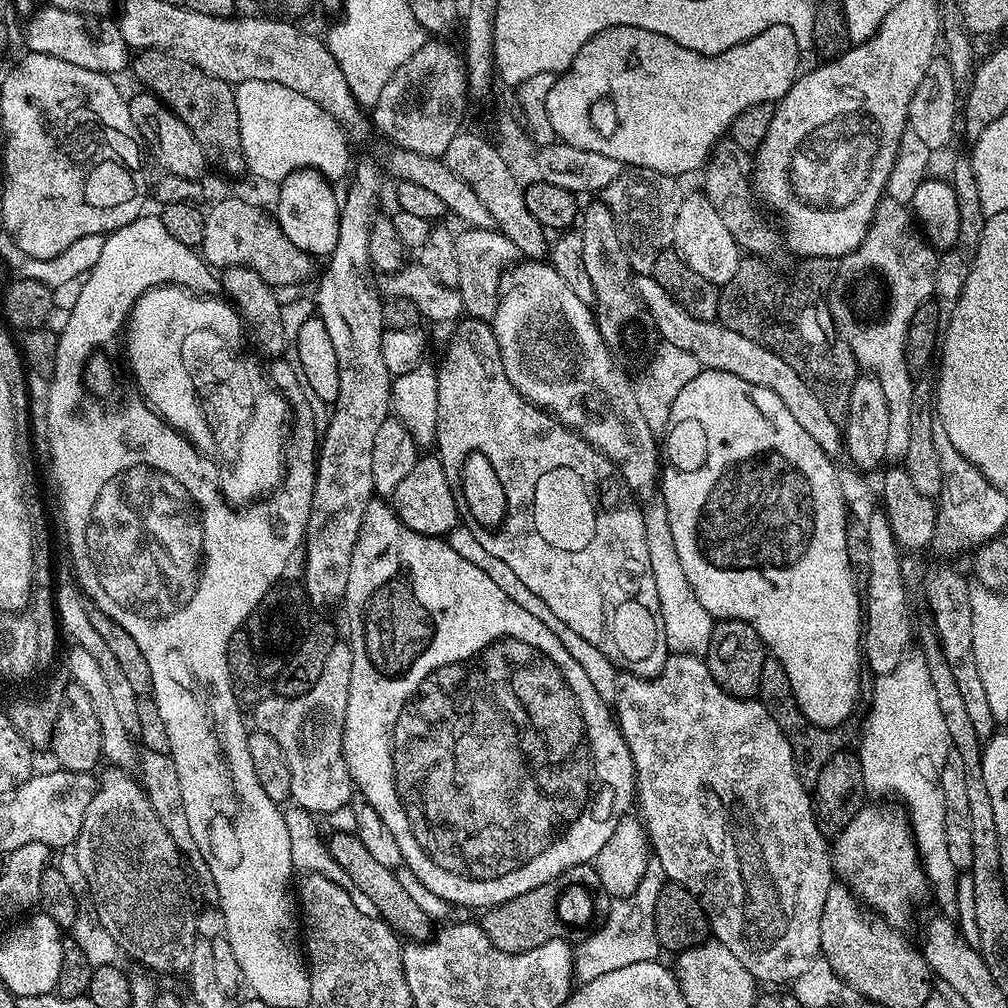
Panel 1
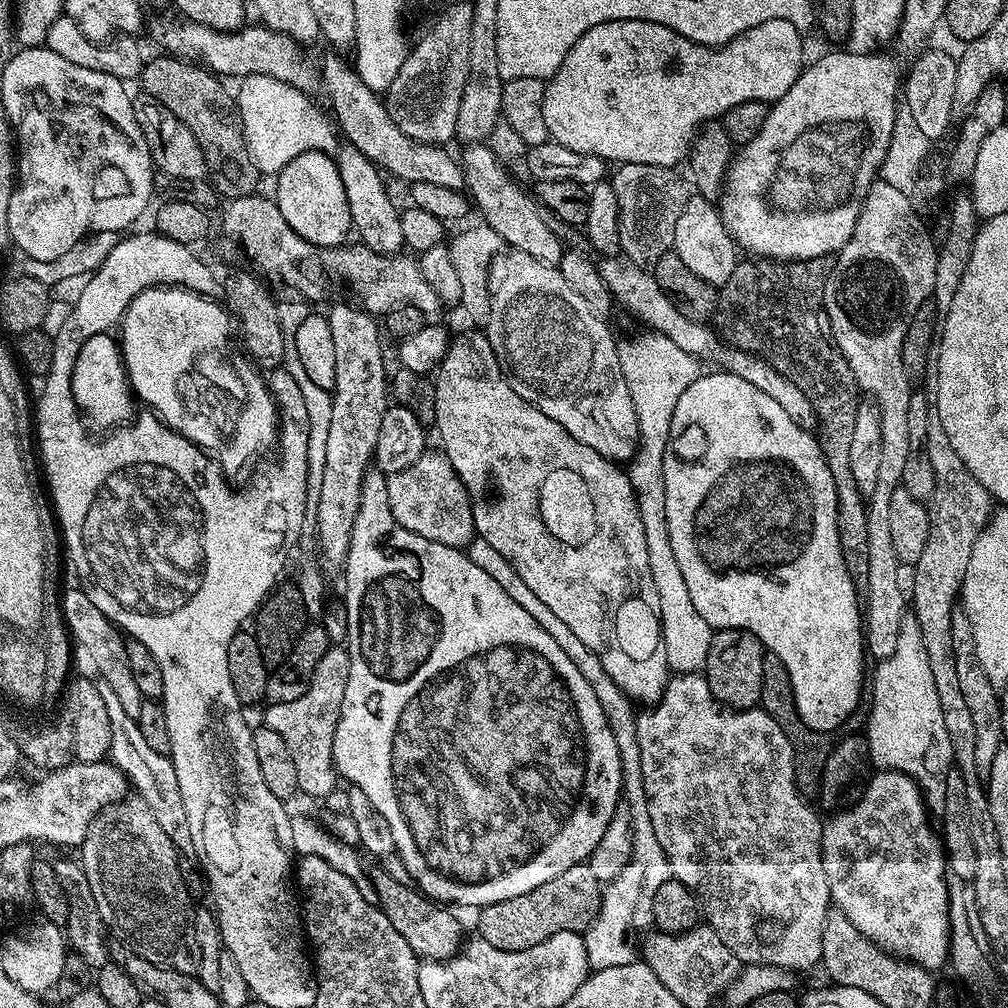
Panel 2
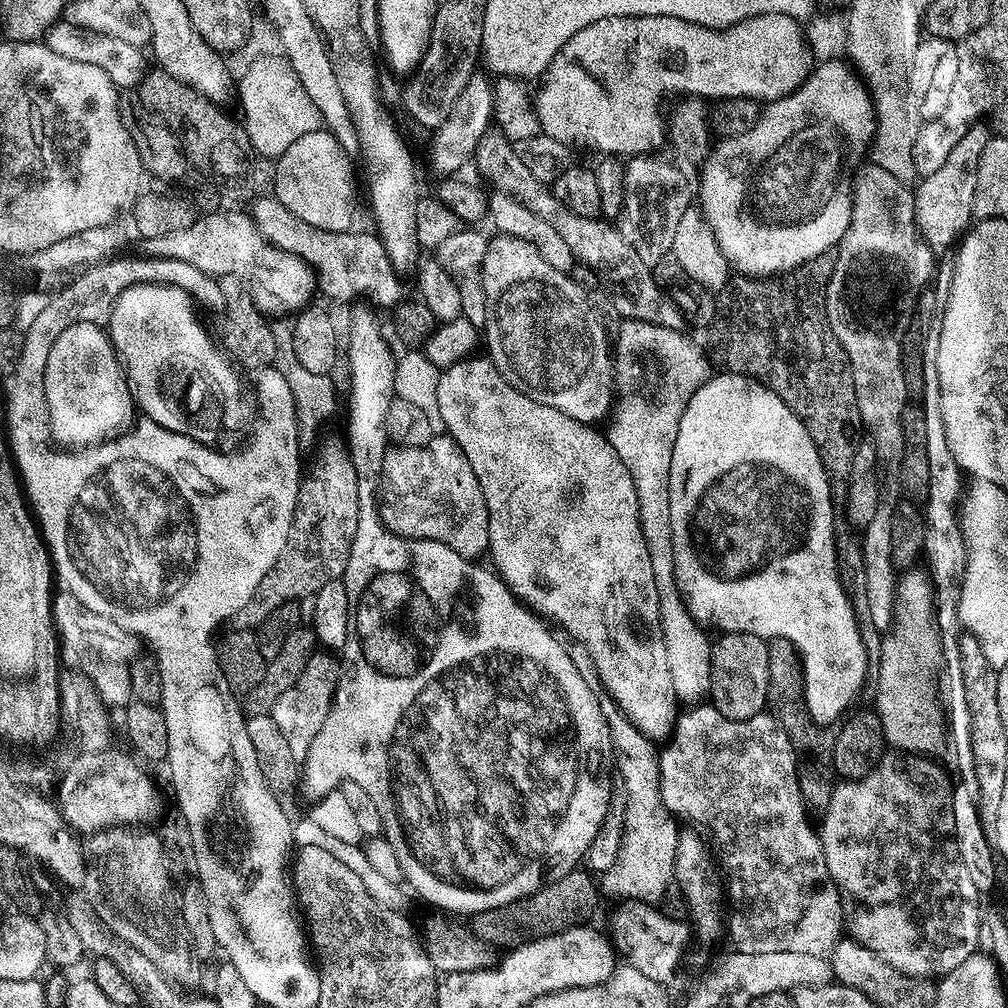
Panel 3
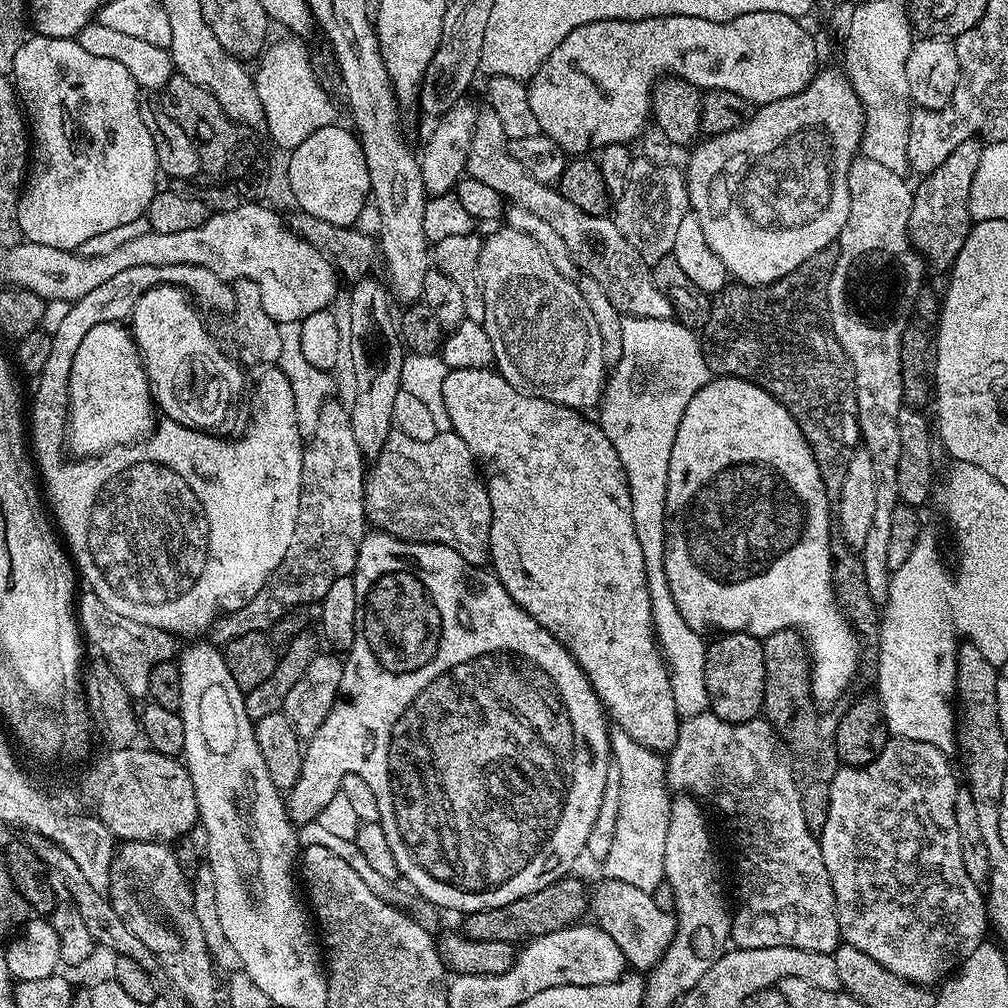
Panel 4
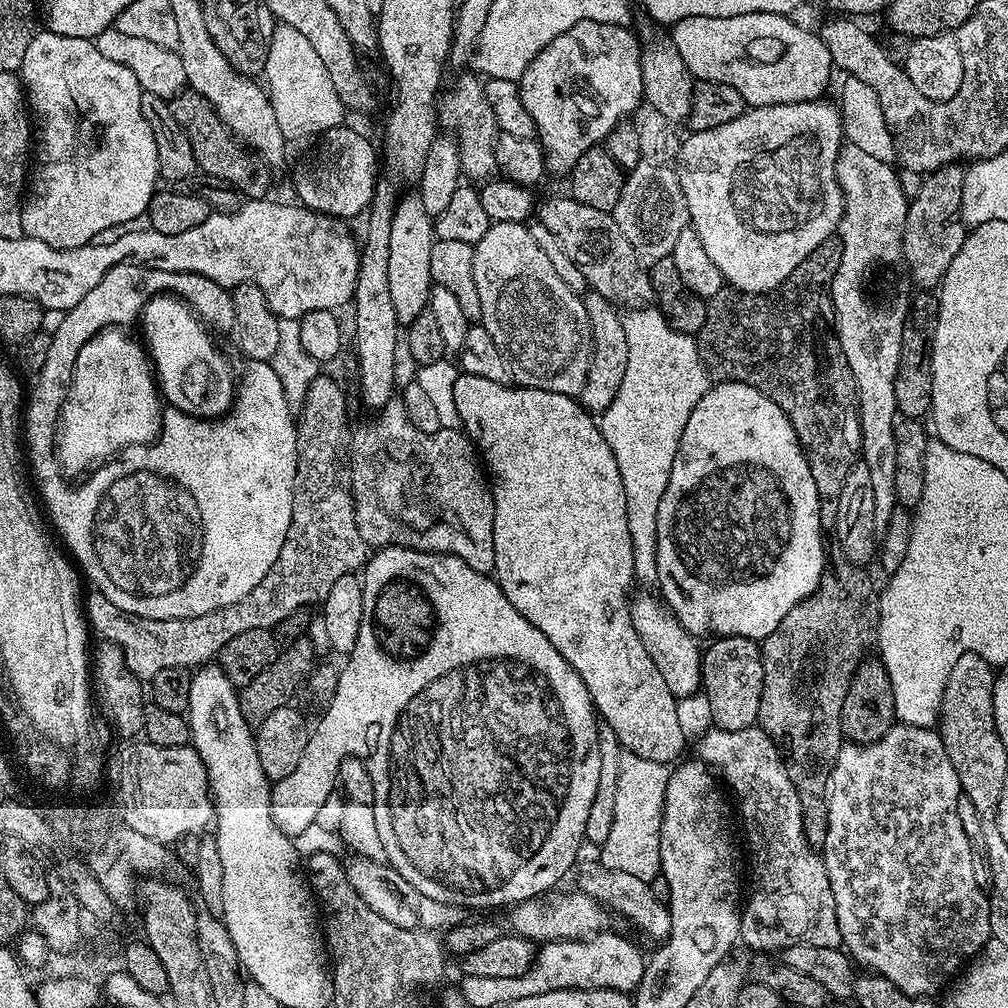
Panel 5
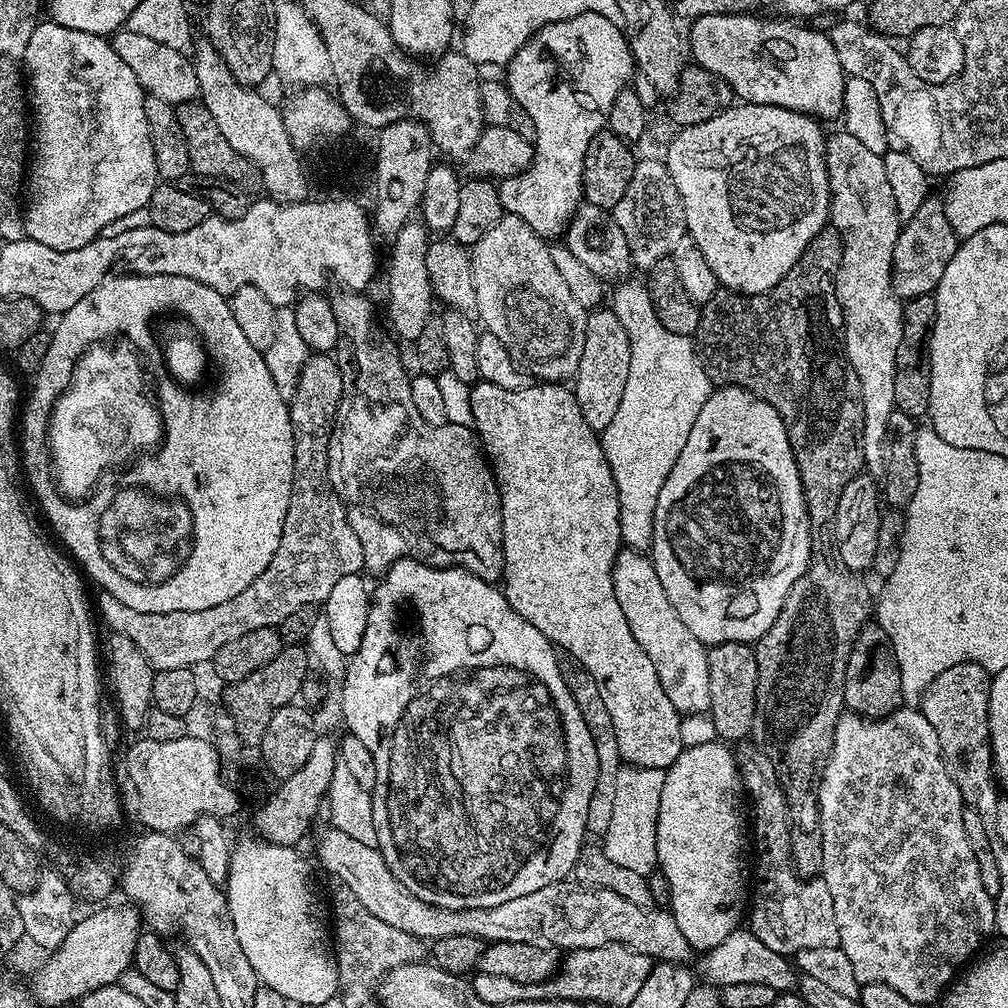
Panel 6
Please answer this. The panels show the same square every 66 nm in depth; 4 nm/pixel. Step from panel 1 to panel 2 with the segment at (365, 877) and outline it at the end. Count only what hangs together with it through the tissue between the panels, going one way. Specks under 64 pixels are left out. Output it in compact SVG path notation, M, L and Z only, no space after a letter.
M384 866L373 870L372 888L376 891L375 903L386 914L386 918L390 918L394 930L398 930L398 934L410 942L410 950L414 950L417 957L424 960L448 960L460 951L460 920L452 913L455 911L451 907L428 899L411 883L398 882L398 878L394 878Z

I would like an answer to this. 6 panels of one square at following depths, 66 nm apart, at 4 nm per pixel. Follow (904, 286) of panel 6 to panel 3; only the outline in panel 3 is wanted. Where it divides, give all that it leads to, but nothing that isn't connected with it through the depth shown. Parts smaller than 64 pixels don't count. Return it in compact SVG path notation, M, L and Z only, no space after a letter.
M977 122L966 134L962 134L958 146L950 150L950 155L943 162L941 169L934 174L923 177L915 187L915 224L921 239L924 240L935 255L942 256L963 237L974 220L972 203L974 190L978 182L978 166L982 150L986 150L990 139L987 123Z

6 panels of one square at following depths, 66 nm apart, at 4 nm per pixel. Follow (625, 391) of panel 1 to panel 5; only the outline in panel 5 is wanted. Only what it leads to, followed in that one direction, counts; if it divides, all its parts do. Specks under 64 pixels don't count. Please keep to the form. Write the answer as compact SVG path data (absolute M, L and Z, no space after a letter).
M520 222L489 223L486 234L482 234L480 241L474 245L474 282L478 285L478 299L482 301L480 320L484 325L484 329L490 334L490 338L494 338L494 346L498 346L501 356L504 357L510 369L511 379L519 387L537 388L554 394L579 397L581 390L586 386L587 371L590 370L592 356L591 322L587 318L586 306L578 293L570 290L570 286L566 286L566 282L562 282L562 278L558 278L553 264L550 263L550 258L546 258L546 250L542 250L542 246L538 246L538 242L534 242L534 234L531 227L525 226L523 228L524 226Z

